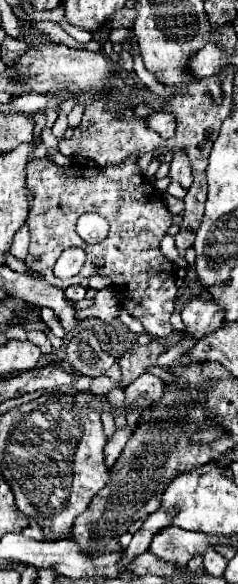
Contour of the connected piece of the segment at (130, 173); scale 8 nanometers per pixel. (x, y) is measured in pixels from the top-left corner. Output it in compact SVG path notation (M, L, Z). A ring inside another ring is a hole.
M34 158L26 166L26 182L34 192L34 206L28 214L30 228L30 254L26 256L26 266L44 276L48 284L58 288L68 288L80 284L92 274L108 276L122 296L122 306L142 322L144 330L156 338L166 338L172 332L170 316L174 312L176 298L176 268L160 252L160 240L172 224L172 214L162 202L160 192L140 174L136 158L112 168L88 168L84 164L56 166L46 158ZM84 212L97 212L110 225L106 239L89 246L76 244L82 242L76 236L76 220ZM56 242L56 246L52 244ZM52 244L52 246L48 246ZM68 246L80 246L86 253L86 262L82 270L70 279L59 279L52 274L52 268L58 256ZM103 258L106 262L102 268L96 268L94 261Z

